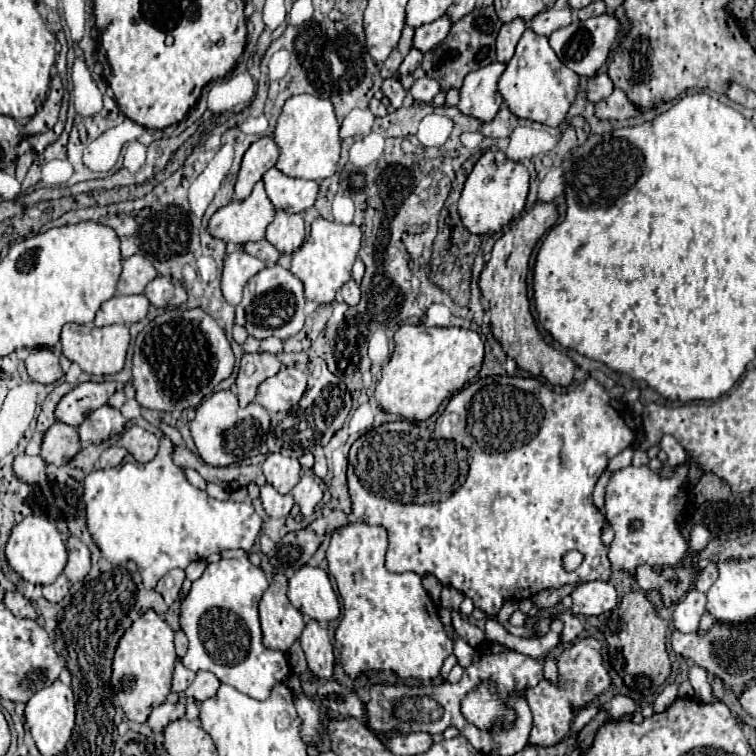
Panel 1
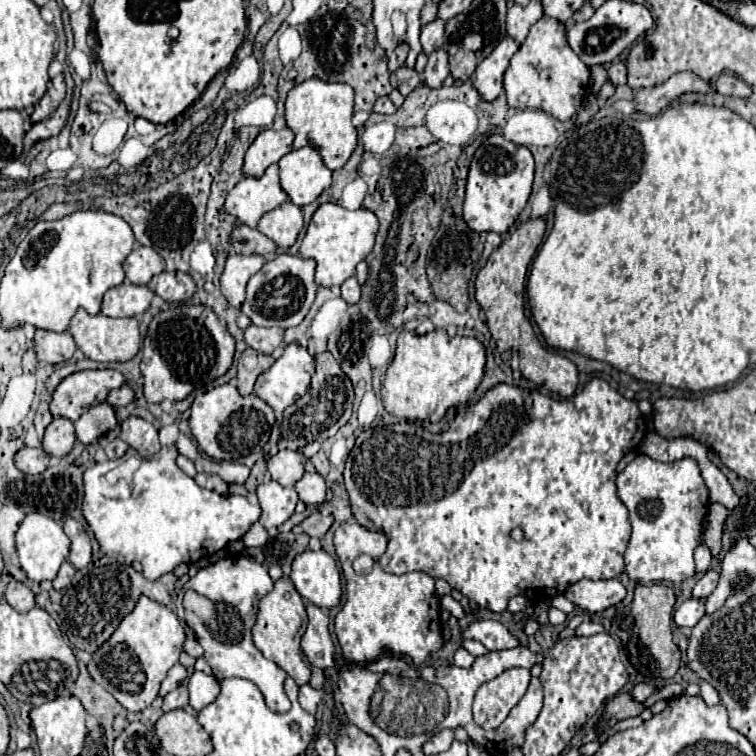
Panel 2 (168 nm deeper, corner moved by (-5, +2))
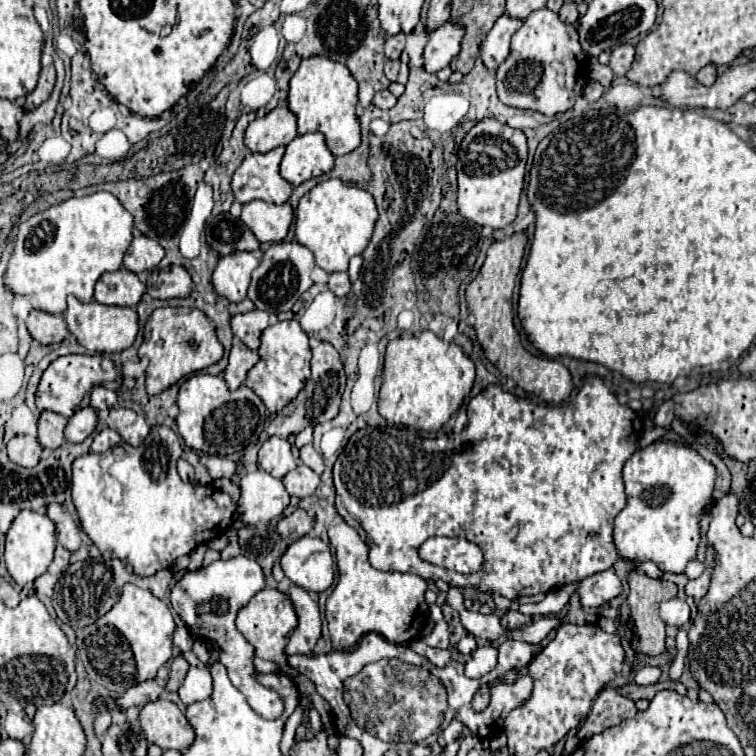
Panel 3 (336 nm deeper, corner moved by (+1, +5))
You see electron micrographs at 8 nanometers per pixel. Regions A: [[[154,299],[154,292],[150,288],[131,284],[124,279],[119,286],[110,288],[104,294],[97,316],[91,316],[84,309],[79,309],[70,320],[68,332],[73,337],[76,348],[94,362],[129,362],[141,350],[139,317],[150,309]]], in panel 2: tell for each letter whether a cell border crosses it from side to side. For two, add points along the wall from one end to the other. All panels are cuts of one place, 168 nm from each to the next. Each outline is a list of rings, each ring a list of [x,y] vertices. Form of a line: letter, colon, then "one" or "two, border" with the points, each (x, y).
A: two, border (100, 313), (109, 317), (135, 316), (138, 318)

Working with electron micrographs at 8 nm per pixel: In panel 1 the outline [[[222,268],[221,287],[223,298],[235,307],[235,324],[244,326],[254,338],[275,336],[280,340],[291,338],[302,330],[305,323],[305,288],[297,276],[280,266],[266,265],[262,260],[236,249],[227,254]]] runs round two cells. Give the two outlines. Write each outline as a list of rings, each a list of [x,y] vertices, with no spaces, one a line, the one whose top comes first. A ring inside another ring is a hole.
[[[239,248],[227,254],[223,264],[220,289],[226,303],[235,307],[242,300],[242,292],[246,282],[267,265],[256,256],[246,254]]]
[[[278,263],[267,265],[246,282],[242,300],[235,306],[235,324],[244,326],[248,335],[254,338],[275,336],[284,341],[298,334],[304,327],[306,300],[303,282],[290,269]]]

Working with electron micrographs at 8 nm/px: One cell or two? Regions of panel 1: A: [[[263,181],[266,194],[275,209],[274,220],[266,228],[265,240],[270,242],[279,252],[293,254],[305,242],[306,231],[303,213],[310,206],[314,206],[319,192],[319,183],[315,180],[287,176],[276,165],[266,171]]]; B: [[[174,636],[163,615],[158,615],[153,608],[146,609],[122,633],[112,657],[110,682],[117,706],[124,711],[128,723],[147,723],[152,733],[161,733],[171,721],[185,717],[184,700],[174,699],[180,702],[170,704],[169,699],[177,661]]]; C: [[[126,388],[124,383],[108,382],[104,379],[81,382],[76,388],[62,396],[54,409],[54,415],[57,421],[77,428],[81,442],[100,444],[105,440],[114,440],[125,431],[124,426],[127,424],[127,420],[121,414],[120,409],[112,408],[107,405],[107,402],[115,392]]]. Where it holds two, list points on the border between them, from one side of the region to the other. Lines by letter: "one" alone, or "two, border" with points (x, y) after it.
A: two, border (275, 211), (283, 210), (289, 213), (302, 213)
B: two, border (169, 699), (160, 703), (148, 715), (146, 718), (147, 722)
C: two, border (106, 405), (95, 408), (78, 425), (77, 429)

